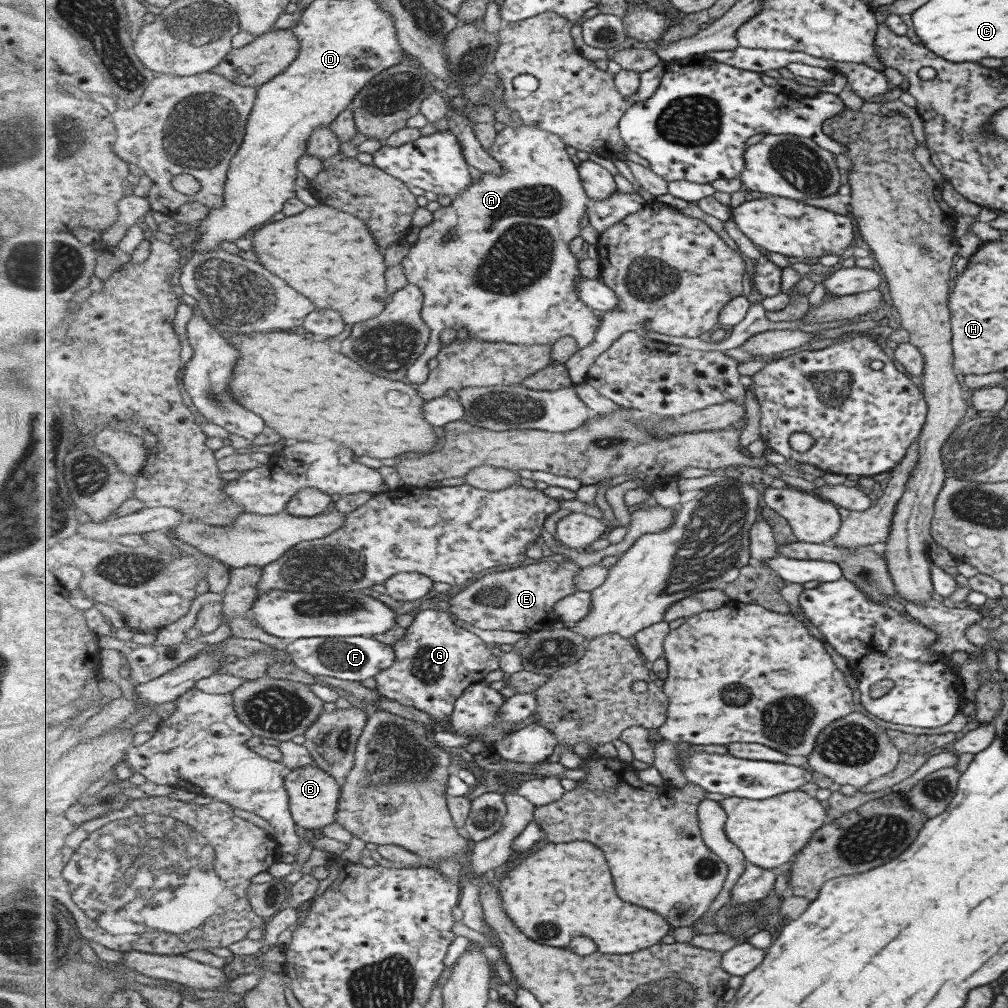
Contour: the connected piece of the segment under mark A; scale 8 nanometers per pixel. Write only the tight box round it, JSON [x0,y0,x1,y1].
[401,124,602,383]

